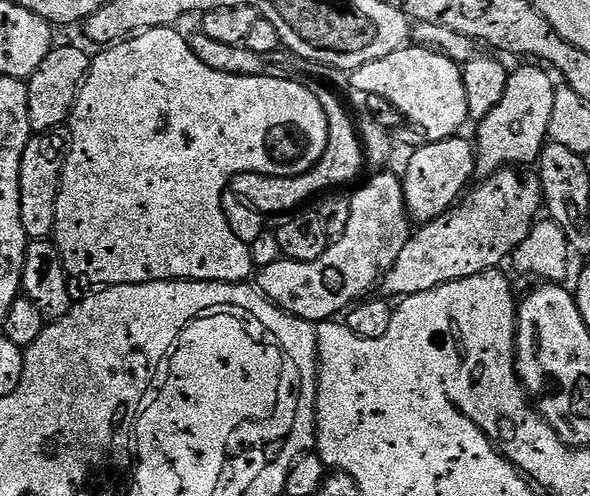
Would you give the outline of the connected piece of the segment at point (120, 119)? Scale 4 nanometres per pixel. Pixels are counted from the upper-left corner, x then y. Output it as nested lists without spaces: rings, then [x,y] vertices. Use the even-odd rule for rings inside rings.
[[[166,26],[164,28],[149,28],[146,32],[139,32],[129,37],[127,40],[121,41],[119,44],[106,47],[98,56],[92,57],[89,72],[85,75],[84,82],[81,83],[81,89],[77,95],[77,101],[73,104],[72,113],[67,121],[67,151],[65,153],[65,168],[61,172],[61,188],[57,192],[57,204],[55,205],[55,243],[61,252],[61,260],[65,264],[65,271],[70,277],[82,276],[85,280],[97,284],[93,286],[112,286],[114,284],[146,284],[147,282],[155,282],[156,280],[214,280],[220,284],[243,284],[246,283],[254,275],[255,264],[253,268],[253,260],[249,256],[221,256],[221,248],[217,244],[205,244],[205,216],[212,213],[215,206],[221,205],[221,196],[230,187],[233,179],[244,172],[254,172],[255,174],[263,174],[264,176],[298,176],[304,172],[309,172],[317,165],[319,158],[323,158],[323,154],[329,145],[329,127],[327,126],[327,114],[323,114],[323,106],[319,106],[319,98],[315,98],[315,94],[311,94],[308,83],[300,84],[296,78],[280,80],[279,78],[259,78],[258,76],[240,76],[239,74],[223,74],[219,70],[211,70],[209,66],[199,62],[199,58],[195,58],[195,54],[191,54],[188,39],[177,33],[176,27]]]

